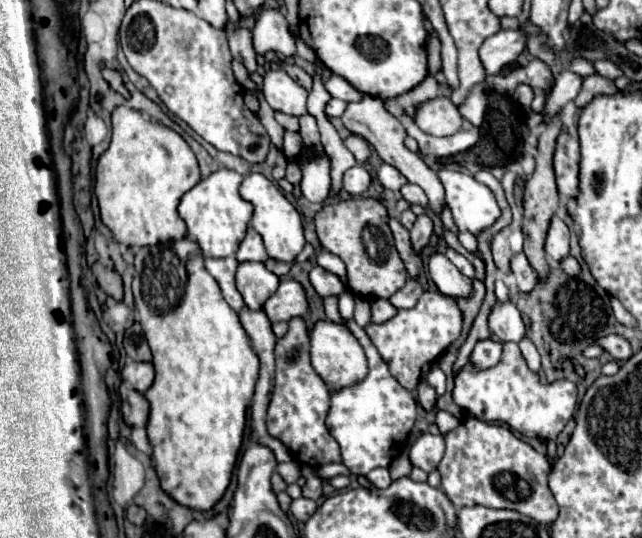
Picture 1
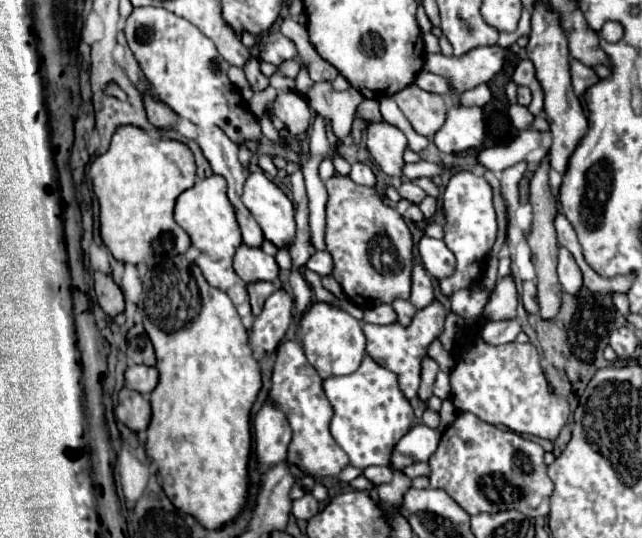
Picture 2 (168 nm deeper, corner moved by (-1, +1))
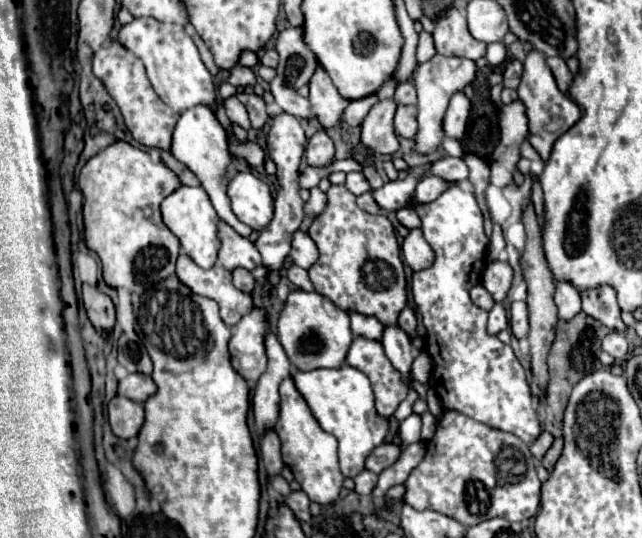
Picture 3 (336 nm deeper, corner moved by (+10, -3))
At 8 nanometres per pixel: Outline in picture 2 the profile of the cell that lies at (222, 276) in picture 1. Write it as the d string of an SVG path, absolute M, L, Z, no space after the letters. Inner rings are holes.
M205 253L195 259L195 265L201 269L203 277L211 287L217 287L225 291L233 305L237 307L241 319L247 323L251 319L251 303L249 303L249 293L245 287L245 281L235 273L231 259L221 259L221 261L211 261Z

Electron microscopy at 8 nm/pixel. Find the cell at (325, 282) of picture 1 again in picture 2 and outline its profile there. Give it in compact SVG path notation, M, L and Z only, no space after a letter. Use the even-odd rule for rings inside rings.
M315 251L309 261L307 261L307 267L311 271L315 271L317 275L329 275L333 271L333 261L331 261L331 255L327 251Z

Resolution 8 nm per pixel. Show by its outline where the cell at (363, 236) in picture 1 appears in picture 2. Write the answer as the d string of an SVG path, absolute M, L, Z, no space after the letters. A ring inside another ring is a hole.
M331 177L327 183L327 227L325 245L335 267L333 279L341 285L349 303L369 309L395 299L409 299L413 273L413 237L405 219L391 207L383 205L377 191L355 185L349 177Z

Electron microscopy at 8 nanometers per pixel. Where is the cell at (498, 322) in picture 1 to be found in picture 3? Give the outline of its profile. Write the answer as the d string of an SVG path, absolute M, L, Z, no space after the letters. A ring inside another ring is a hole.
M494 261L484 269L482 285L488 289L488 293L494 297L496 303L506 299L506 293L512 283L512 269L504 261Z

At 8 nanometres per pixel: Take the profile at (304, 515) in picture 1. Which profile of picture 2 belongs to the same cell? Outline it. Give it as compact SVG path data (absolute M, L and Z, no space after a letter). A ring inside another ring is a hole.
M307 493L305 497L293 501L293 509L291 513L297 517L297 519L311 519L315 513L319 513L319 501Z

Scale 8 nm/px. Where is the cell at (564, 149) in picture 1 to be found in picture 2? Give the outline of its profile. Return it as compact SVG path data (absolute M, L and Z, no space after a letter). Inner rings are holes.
M537 3L533 9L527 57L533 61L537 81L541 83L543 93L545 93L545 113L547 113L547 121L549 121L551 135L553 135L549 163L555 171L565 173L567 161L569 161L573 149L577 147L581 137L587 133L587 117L583 113L581 101L575 97L573 87L571 87L571 73L569 73L571 57L569 57L569 49L567 49L565 31L561 29L559 15L555 11L551 11L545 3Z

